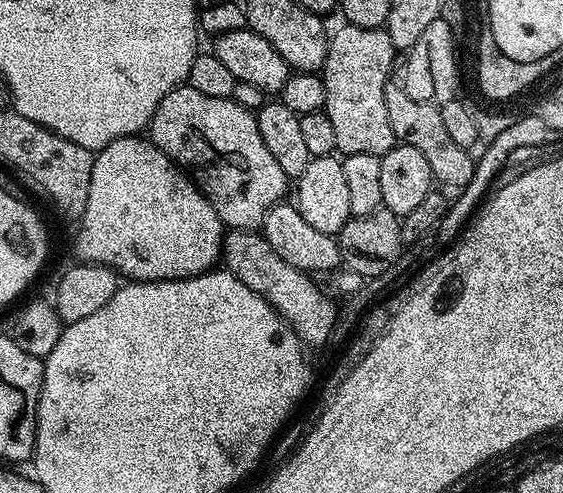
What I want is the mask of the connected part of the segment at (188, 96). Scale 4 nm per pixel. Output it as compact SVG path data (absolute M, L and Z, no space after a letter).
M183 83L160 99L148 137L212 203L227 230L257 230L273 205L285 198L288 179L260 139L257 116L229 97L212 99Z

